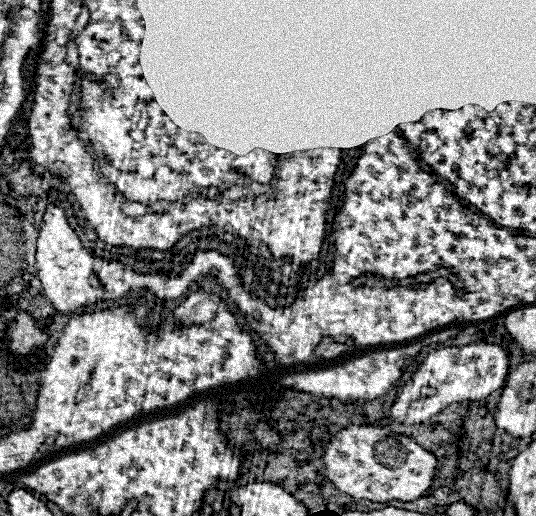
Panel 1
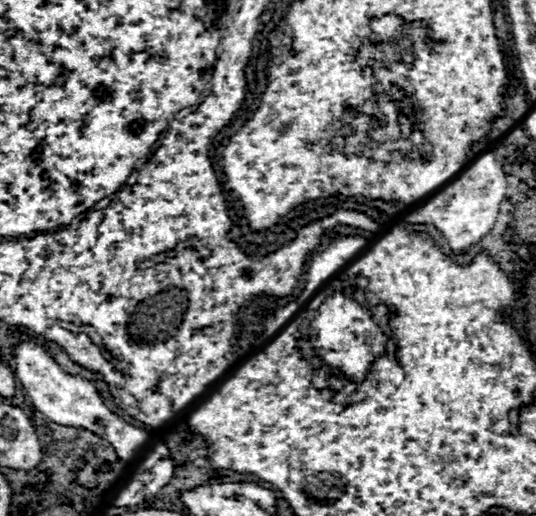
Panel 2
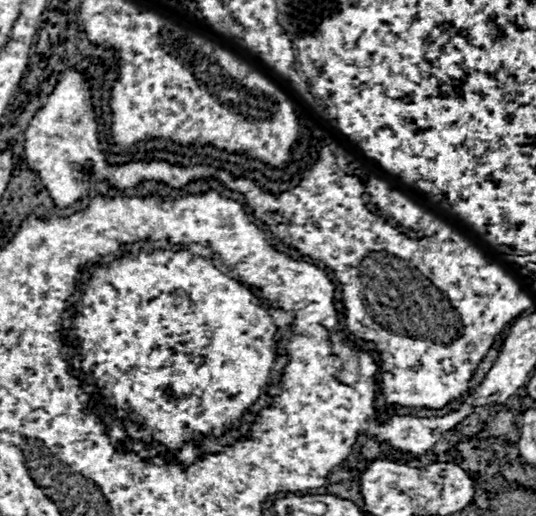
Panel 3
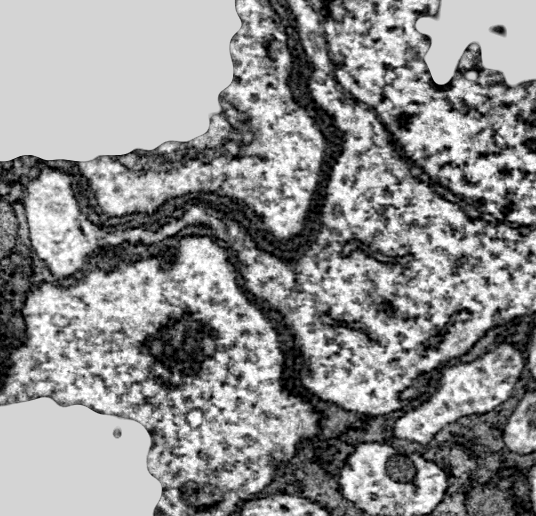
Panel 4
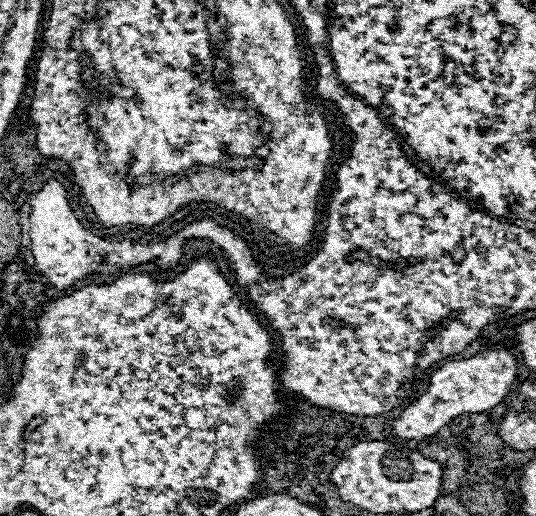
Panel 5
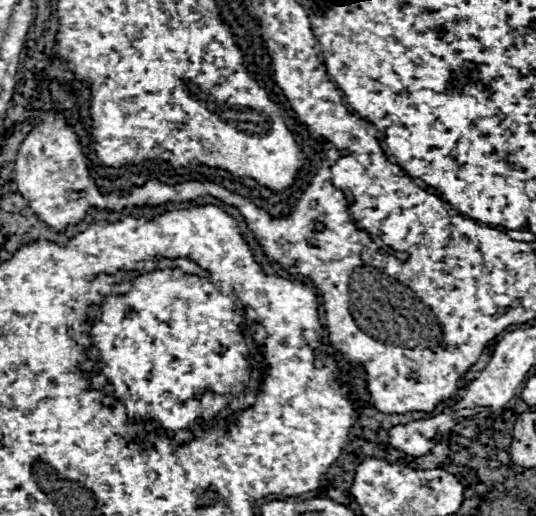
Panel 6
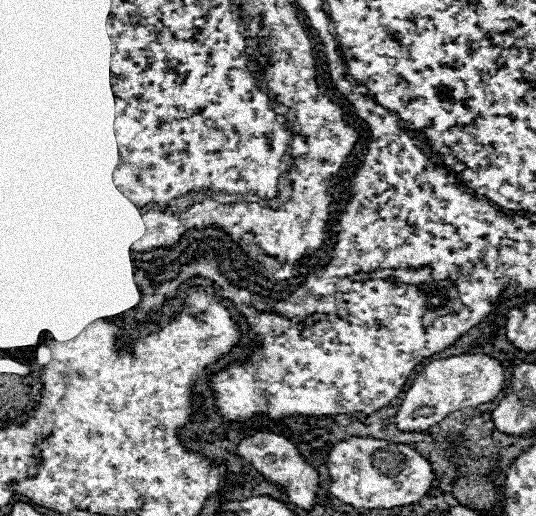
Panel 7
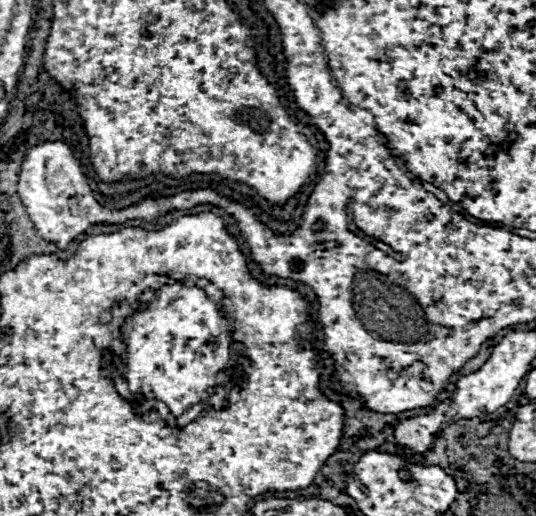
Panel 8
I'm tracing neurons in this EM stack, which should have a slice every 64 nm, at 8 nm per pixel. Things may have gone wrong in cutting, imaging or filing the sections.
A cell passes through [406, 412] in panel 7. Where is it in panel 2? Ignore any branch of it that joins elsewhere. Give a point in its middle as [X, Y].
[67, 399]

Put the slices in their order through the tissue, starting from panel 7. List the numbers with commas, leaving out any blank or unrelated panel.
7, 1, 5, 4, 2, 8, 6, 3

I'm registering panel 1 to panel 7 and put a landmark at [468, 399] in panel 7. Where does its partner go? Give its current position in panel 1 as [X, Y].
[465, 389]

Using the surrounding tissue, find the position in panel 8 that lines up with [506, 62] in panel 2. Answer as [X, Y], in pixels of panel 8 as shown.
[38, 54]

